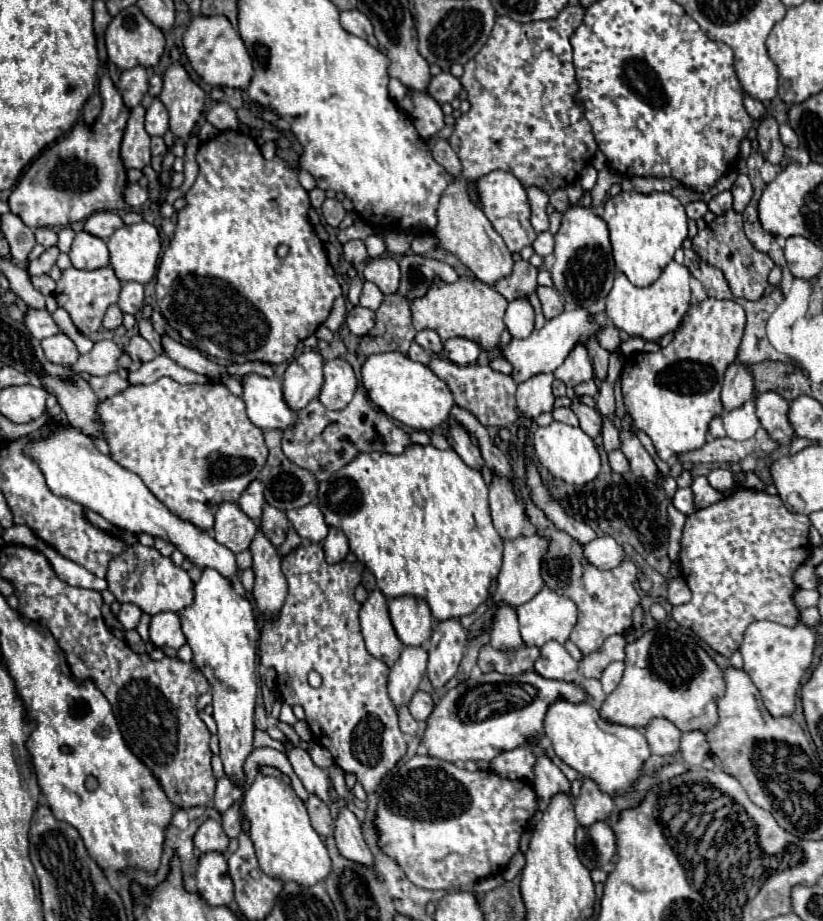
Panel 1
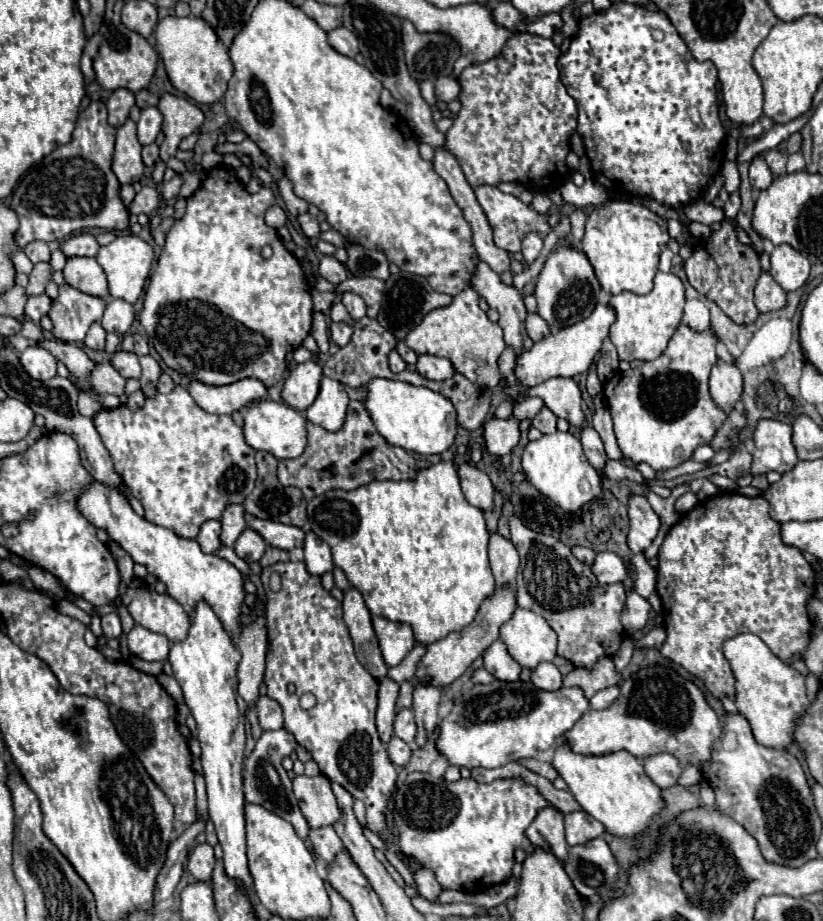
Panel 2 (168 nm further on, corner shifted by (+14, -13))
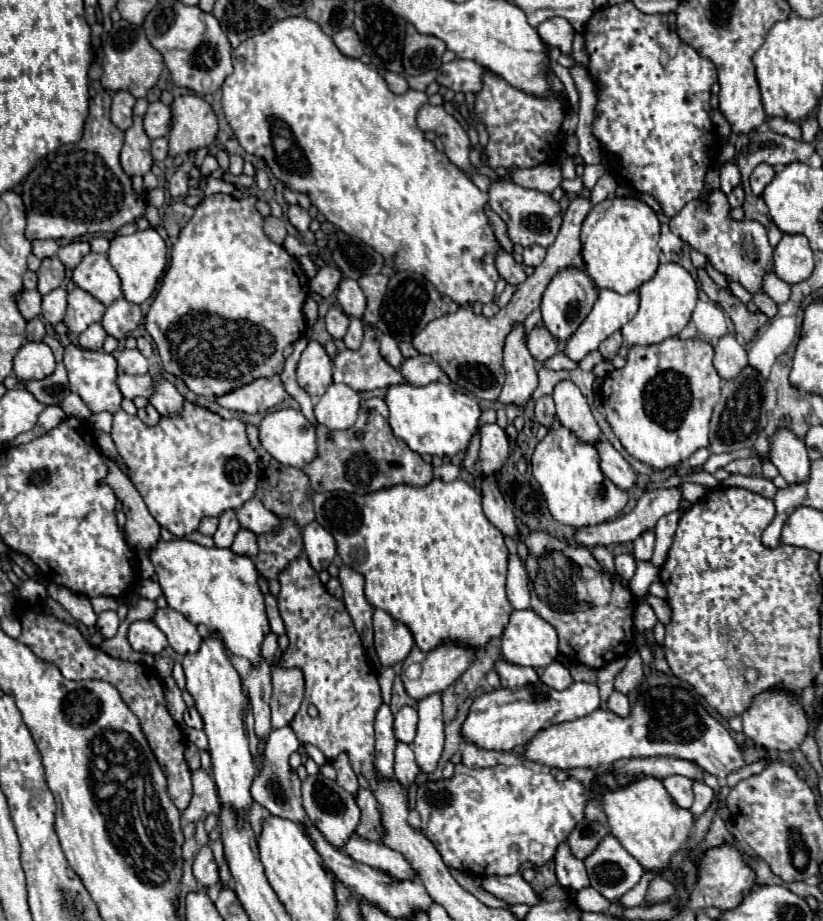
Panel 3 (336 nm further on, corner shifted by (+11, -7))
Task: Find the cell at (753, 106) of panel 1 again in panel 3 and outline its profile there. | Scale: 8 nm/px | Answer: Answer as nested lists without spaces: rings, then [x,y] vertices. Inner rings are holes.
[[[769,118],[769,126],[771,126],[771,130],[777,132],[777,134],[785,134],[785,136],[795,138],[795,140],[801,138],[801,128],[799,128],[799,124],[795,124],[795,122],[791,122],[791,120]]]

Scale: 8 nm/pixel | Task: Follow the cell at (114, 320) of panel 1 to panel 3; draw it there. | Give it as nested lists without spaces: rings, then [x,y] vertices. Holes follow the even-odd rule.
[[[91,324],[83,334],[79,334],[79,346],[87,350],[101,350],[103,342],[107,338],[107,332],[101,324]]]

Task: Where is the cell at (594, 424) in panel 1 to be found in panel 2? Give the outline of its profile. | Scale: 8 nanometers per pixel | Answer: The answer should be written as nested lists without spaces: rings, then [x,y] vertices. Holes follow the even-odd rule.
[[[582,428],[582,446],[584,446],[584,454],[588,458],[588,462],[594,466],[596,472],[604,474],[604,466],[608,462],[608,456],[604,452],[604,444],[598,436],[598,432],[594,428]]]

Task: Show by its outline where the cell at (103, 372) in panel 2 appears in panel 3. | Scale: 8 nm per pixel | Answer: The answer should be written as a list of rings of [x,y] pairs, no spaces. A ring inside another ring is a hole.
[[[117,374],[117,386],[123,396],[151,396],[151,376],[131,376],[131,374]]]

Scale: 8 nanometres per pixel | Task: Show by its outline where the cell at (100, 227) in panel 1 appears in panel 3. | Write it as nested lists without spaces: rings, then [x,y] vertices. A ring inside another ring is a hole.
[[[79,240],[79,242],[71,242],[71,244],[61,246],[59,252],[57,252],[57,256],[61,258],[61,262],[63,262],[67,268],[75,268],[75,266],[83,260],[83,256],[87,256],[89,252],[91,252],[89,242]]]

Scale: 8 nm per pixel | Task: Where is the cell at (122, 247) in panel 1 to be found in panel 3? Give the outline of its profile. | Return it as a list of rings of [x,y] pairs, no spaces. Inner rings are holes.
[[[155,228],[137,230],[135,234],[129,234],[129,236],[115,236],[111,240],[111,248],[109,248],[107,256],[109,256],[111,266],[115,268],[115,272],[121,278],[123,298],[133,304],[141,304],[153,294],[153,290],[167,266],[167,246],[165,246],[163,238],[155,232]]]

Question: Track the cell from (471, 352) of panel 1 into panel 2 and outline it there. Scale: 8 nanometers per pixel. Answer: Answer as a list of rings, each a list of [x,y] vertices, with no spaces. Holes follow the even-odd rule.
[[[422,354],[418,356],[416,362],[416,372],[428,380],[448,380],[448,376],[454,376],[454,368],[450,364],[450,360],[446,358],[438,358],[438,356],[430,356],[430,354]]]

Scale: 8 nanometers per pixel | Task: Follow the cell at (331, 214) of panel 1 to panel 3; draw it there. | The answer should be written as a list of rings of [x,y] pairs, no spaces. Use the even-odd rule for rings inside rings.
[[[289,206],[289,222],[299,230],[299,232],[305,232],[309,230],[309,224],[311,224],[311,216],[307,210],[303,210],[301,206]]]

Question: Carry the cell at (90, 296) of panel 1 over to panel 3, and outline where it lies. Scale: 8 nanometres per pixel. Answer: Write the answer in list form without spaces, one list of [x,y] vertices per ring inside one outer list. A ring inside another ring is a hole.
[[[75,288],[67,294],[67,314],[63,318],[63,324],[67,326],[69,334],[81,334],[87,330],[89,324],[101,322],[105,314],[105,304],[99,302],[89,292]]]

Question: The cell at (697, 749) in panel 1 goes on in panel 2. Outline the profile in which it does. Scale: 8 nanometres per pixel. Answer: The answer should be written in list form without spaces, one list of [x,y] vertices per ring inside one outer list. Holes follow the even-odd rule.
[[[684,766],[684,772],[680,776],[680,786],[682,788],[688,788],[688,786],[694,786],[694,784],[700,784],[702,780],[702,772],[698,766]]]

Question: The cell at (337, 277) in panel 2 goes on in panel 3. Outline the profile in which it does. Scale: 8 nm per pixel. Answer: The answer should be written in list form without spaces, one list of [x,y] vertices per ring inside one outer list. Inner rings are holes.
[[[323,266],[317,272],[317,276],[311,280],[309,290],[327,298],[339,288],[339,282],[341,282],[341,270],[337,266]]]

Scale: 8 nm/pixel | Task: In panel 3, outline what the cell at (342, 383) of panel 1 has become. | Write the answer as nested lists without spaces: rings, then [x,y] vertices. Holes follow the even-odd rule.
[[[331,384],[315,406],[319,424],[331,430],[347,430],[355,424],[361,398],[347,384]]]

